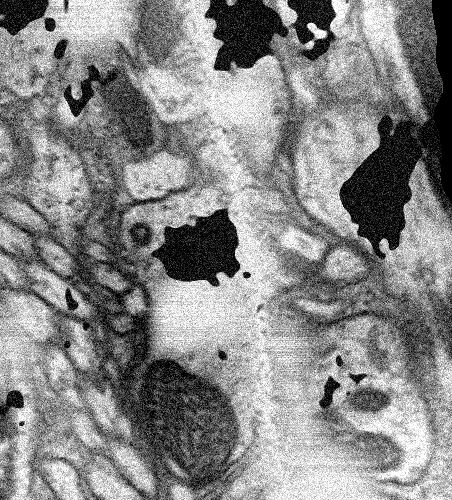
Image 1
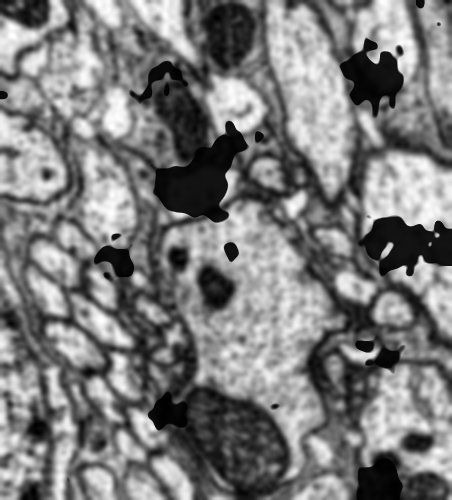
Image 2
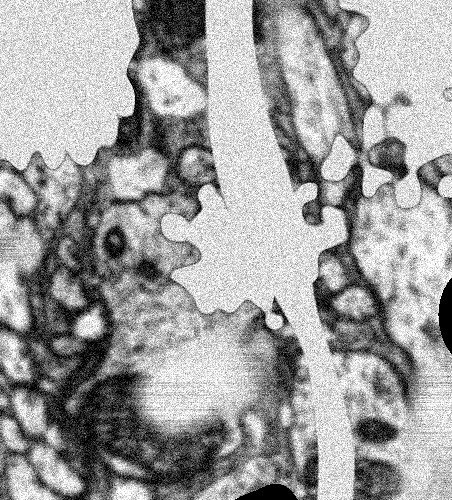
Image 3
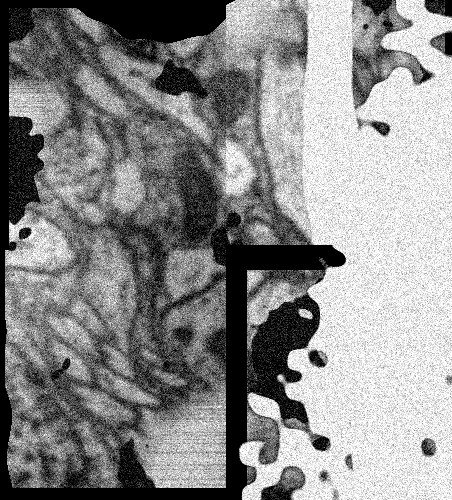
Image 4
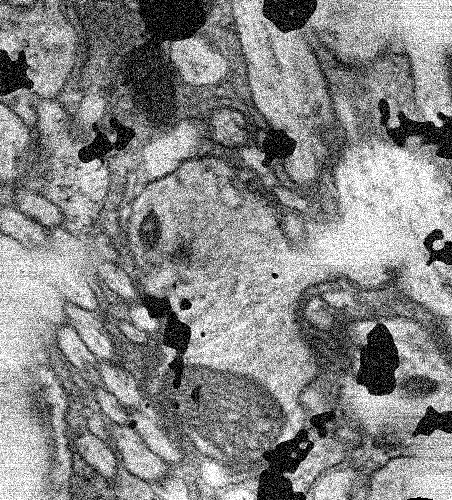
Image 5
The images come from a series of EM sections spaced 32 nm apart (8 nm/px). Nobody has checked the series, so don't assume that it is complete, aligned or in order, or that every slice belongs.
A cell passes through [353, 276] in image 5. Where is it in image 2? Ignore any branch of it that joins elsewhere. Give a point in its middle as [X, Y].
[392, 309]

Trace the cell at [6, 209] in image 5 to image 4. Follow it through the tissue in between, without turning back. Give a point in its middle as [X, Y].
[71, 332]

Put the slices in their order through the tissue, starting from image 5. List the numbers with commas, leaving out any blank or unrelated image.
5, 3, 1, 2, 4

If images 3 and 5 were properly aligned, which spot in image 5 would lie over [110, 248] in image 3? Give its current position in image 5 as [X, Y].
[146, 236]

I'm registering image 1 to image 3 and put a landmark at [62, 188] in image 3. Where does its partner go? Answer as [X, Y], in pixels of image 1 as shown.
[68, 203]

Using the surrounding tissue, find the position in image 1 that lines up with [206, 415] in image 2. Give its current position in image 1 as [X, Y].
[167, 395]

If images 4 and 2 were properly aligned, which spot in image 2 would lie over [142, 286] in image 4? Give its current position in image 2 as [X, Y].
[144, 206]

